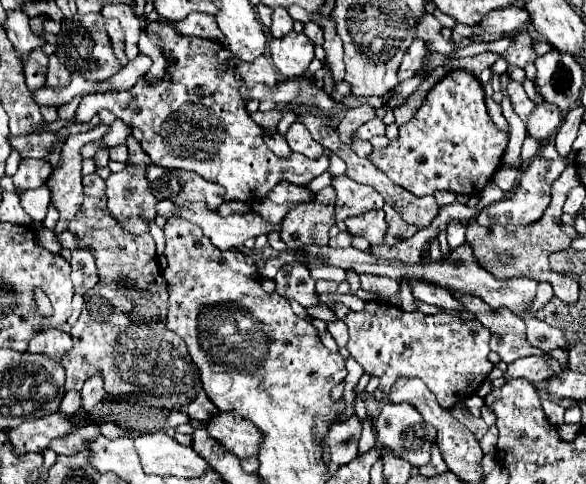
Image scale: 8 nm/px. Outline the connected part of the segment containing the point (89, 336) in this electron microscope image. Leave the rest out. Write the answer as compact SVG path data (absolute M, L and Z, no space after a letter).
M89 174L83 178L83 188L85 188L85 202L79 210L79 214L67 222L59 220L55 226L55 234L69 230L71 234L77 236L79 248L89 250L99 268L99 284L95 284L93 290L89 290L83 300L83 312L79 320L71 326L71 338L73 338L73 348L67 350L61 358L61 366L65 368L65 390L81 390L85 380L101 374L105 382L105 392L109 396L127 396L127 394L137 394L137 396L153 396L157 408L165 410L181 410L189 412L195 420L209 420L211 414L217 410L213 402L209 402L205 390L201 388L199 372L197 366L193 364L185 342L169 332L165 328L165 318L167 318L167 282L161 274L161 268L157 264L157 254L155 254L155 242L151 234L131 234L125 232L119 222L111 216L107 210L107 196L105 196L105 182L97 174Z

